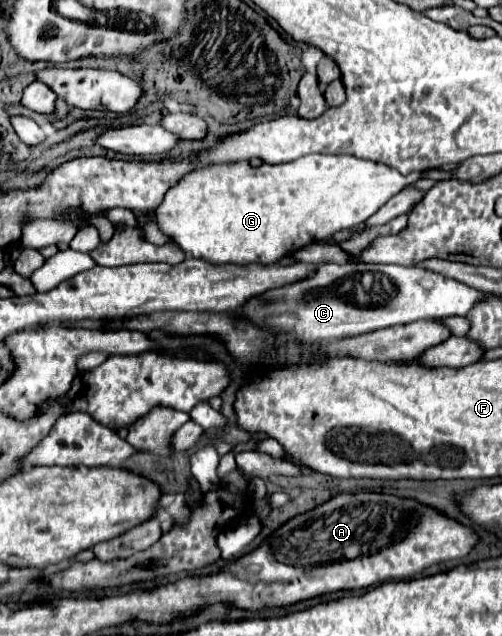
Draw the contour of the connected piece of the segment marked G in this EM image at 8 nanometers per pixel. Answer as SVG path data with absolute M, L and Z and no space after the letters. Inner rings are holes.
M307 155L307 157L299 157L297 161L289 161L289 163L281 163L281 165L269 165L269 163L263 163L259 167L251 167L249 161L235 161L233 165L207 165L205 169L195 169L193 173L187 173L185 177L181 177L181 181L177 181L177 185L173 185L161 205L155 209L155 221L159 225L159 229L177 241L177 245L197 257L197 259L205 259L209 263L235 263L235 265L249 265L249 263L263 263L263 265L269 265L269 263L275 263L279 261L281 257L287 257L291 253L295 253L297 249L309 245L309 243L321 243L325 241L327 237L331 237L333 233L337 231L343 231L343 229L353 229L357 225L361 225L363 221L367 221L371 215L375 215L395 193L399 193L403 187L415 183L421 179L423 173L409 173L409 175L401 175L397 173L397 169L389 169L389 165L385 163L377 163L377 161L365 161L365 159L359 159L359 157L347 157L347 155Z

